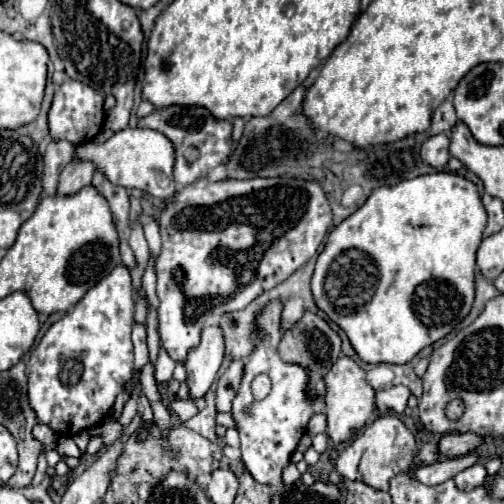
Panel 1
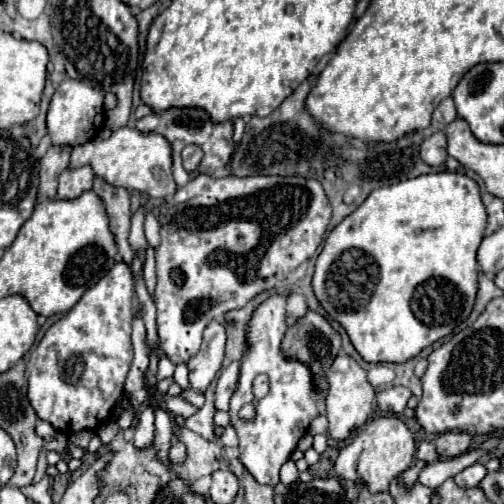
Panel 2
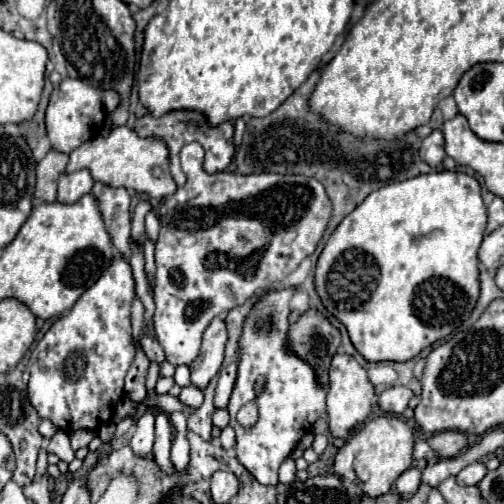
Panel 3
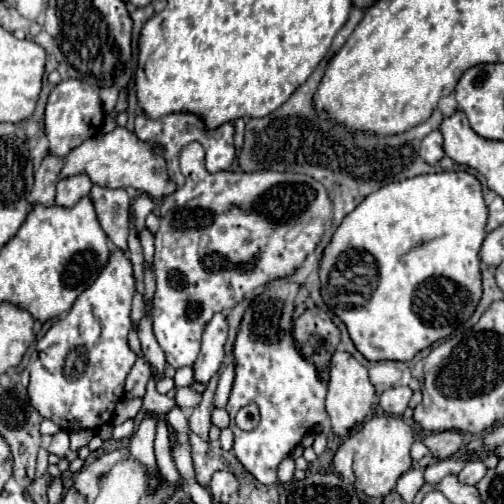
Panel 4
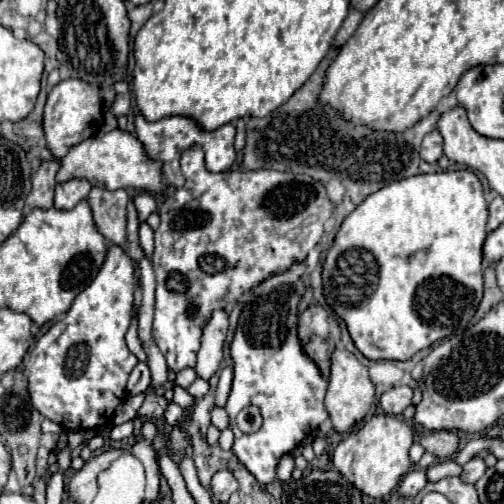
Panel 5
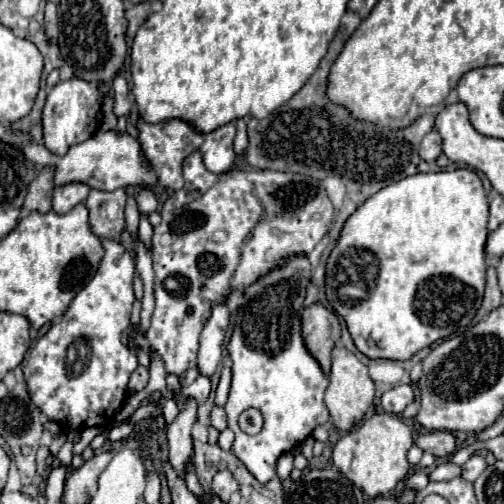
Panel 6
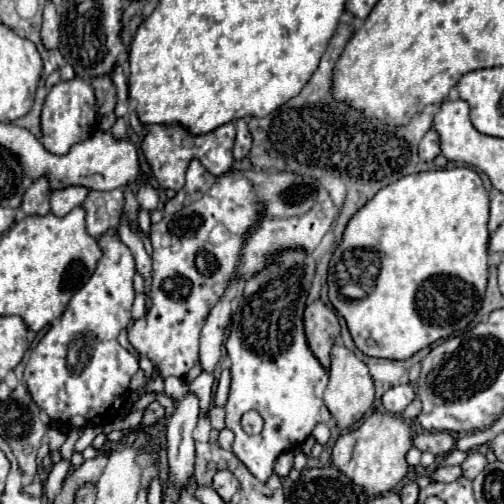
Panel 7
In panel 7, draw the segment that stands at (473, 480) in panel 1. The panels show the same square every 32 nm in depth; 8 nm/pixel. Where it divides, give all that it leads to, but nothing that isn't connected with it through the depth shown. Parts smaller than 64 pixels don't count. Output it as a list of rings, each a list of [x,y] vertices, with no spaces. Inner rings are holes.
[[[470,450],[468,456],[466,456],[466,460],[464,460],[464,464],[462,464],[464,476],[470,478],[470,480],[474,480],[474,478],[484,470],[486,464],[488,464],[488,462],[486,462],[486,456],[484,456],[482,452],[478,452],[478,450]]]

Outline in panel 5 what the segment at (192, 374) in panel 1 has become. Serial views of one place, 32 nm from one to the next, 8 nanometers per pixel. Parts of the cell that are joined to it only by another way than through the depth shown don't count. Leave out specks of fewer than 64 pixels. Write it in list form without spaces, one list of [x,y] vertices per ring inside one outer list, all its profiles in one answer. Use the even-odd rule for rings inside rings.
[[[224,308],[214,310],[202,332],[202,346],[198,352],[196,372],[200,378],[210,380],[222,362],[222,348],[228,332],[228,312]]]

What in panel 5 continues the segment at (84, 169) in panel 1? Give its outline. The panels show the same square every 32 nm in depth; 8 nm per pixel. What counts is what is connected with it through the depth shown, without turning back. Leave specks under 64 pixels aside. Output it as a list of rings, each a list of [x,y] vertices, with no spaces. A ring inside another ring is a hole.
[[[68,180],[64,184],[56,184],[56,196],[54,196],[54,208],[56,210],[72,210],[78,202],[82,202],[88,192],[90,184],[86,180]]]

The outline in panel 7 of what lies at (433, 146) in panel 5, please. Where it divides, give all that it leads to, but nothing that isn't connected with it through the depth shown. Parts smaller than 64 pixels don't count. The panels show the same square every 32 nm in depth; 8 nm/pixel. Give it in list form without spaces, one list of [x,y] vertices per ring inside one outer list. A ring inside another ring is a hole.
[[[428,130],[424,134],[424,138],[420,140],[418,144],[418,154],[420,154],[420,160],[424,162],[432,162],[438,154],[440,154],[440,144],[438,144],[438,134],[434,130]]]

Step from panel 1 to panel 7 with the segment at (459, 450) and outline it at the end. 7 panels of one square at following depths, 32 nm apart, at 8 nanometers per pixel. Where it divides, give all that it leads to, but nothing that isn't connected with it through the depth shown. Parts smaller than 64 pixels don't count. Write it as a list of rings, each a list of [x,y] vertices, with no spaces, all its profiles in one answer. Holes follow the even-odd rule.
[[[424,432],[412,438],[412,446],[416,446],[420,452],[428,450],[434,456],[444,456],[452,450],[454,438],[446,432]]]

